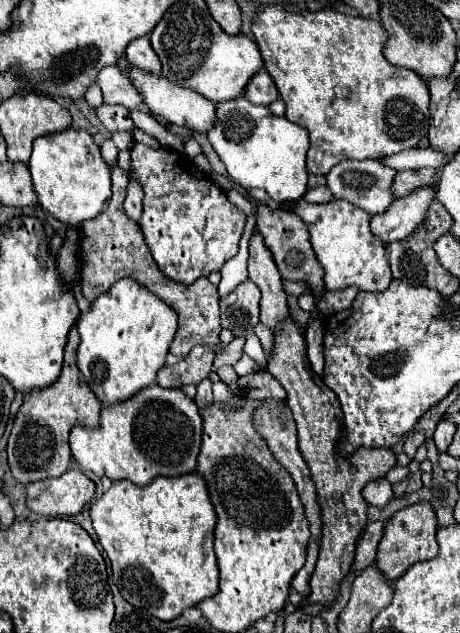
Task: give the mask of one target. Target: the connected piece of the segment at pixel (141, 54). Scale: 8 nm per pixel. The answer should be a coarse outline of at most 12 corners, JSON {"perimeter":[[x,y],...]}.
{"perimeter":[[149,35],[133,39],[127,53],[135,67],[161,73]]}

